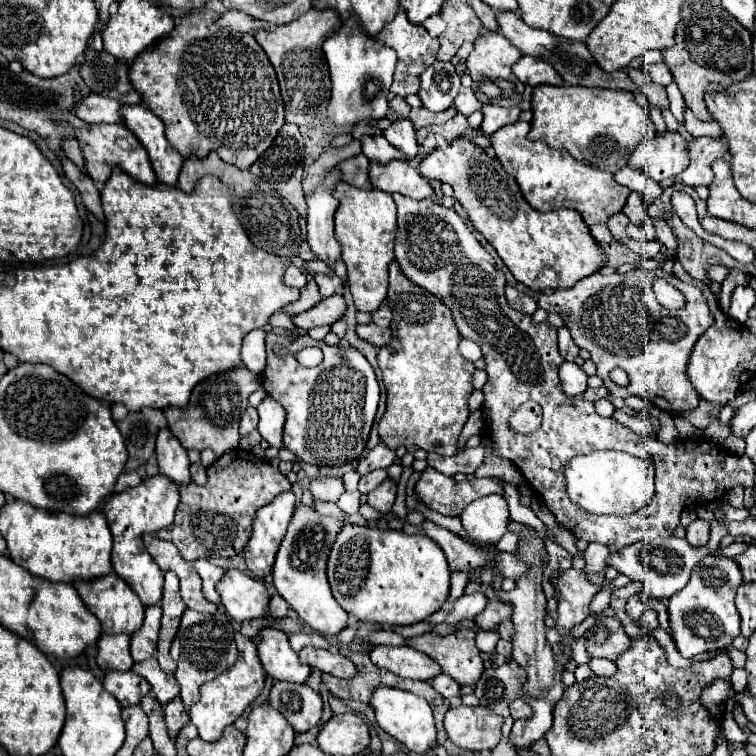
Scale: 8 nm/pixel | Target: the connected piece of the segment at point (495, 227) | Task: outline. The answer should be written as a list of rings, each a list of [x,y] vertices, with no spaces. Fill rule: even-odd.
[[[466,137],[454,139],[444,149],[434,149],[420,161],[420,175],[426,179],[436,179],[454,187],[454,195],[460,205],[466,209],[472,225],[480,231],[488,243],[498,251],[504,265],[510,269],[516,281],[524,283],[532,291],[542,289],[566,289],[572,287],[576,281],[592,275],[600,267],[604,267],[606,257],[600,245],[592,239],[588,225],[584,223],[582,215],[574,209],[558,209],[558,211],[538,211],[534,209],[520,193],[520,187],[514,177],[508,177],[496,157],[490,157],[482,147],[474,145]]]

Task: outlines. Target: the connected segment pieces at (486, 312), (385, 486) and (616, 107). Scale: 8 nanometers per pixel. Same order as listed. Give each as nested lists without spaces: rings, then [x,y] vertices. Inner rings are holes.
[[[394,193],[392,197],[398,207],[398,231],[396,231],[394,253],[396,253],[398,265],[402,267],[402,273],[410,281],[414,281],[414,285],[418,285],[418,287],[430,291],[432,295],[436,295],[438,299],[442,299],[444,305],[452,309],[452,319],[454,319],[460,335],[476,341],[482,347],[486,371],[488,371],[488,381],[482,389],[484,391],[482,413],[488,423],[488,427],[486,427],[488,439],[494,443],[492,451],[500,457],[510,459],[522,471],[526,481],[544,499],[546,507],[556,517],[558,525],[562,525],[570,533],[574,533],[576,539],[598,541],[608,547],[614,545],[614,549],[624,549],[626,545],[632,545],[634,541],[654,541],[654,539],[672,537],[674,529],[680,523],[680,513],[686,507],[710,503],[716,499],[720,501],[736,485],[744,485],[744,487],[754,485],[754,463],[746,455],[740,455],[740,457],[732,455],[722,445],[712,445],[702,435],[700,435],[700,441],[698,439],[680,439],[680,443],[664,445],[654,437],[652,439],[640,437],[636,431],[614,421],[612,417],[600,417],[594,409],[594,403],[588,401],[586,397],[568,397],[562,391],[562,383],[558,379],[558,369],[564,363],[564,359],[558,351],[556,327],[552,327],[548,321],[532,323],[532,315],[518,313],[516,309],[512,309],[508,305],[508,301],[504,297],[504,273],[500,269],[496,269],[492,255],[480,245],[480,241],[466,227],[466,223],[460,219],[460,215],[454,209],[446,209],[444,205],[432,203],[432,199],[416,201],[416,199],[398,195],[398,193]],[[528,399],[540,403],[540,407],[544,409],[544,419],[542,419],[542,425],[534,433],[522,435],[522,433],[512,431],[508,421],[510,421],[512,413],[516,411],[516,407],[520,407]],[[594,449],[618,449],[618,451],[626,451],[626,453],[632,453],[632,449],[636,449],[638,457],[654,461],[654,497],[636,515],[626,515],[626,517],[592,515],[570,501],[570,497],[566,493],[566,479],[564,479],[562,467],[570,457],[590,453]]]
[[[386,479],[382,485],[378,485],[374,491],[368,493],[368,505],[376,509],[380,515],[392,511],[394,499],[396,499],[396,483],[392,479]]]
[[[540,85],[532,93],[532,113],[530,139],[542,139],[554,149],[562,147],[578,161],[610,173],[628,163],[640,141],[656,137],[648,109],[638,105],[634,93],[620,89]]]

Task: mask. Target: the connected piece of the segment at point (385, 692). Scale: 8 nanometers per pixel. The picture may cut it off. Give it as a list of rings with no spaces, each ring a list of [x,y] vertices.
[[[380,687],[374,691],[374,697],[370,699],[370,705],[374,707],[376,721],[378,725],[392,735],[396,741],[406,745],[414,753],[426,753],[436,745],[436,727],[434,727],[434,717],[432,709],[426,699],[402,691],[402,689],[390,689],[390,687]]]

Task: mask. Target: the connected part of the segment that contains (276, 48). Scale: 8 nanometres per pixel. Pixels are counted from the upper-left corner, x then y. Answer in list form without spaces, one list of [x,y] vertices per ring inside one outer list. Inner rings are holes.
[[[310,9],[302,17],[294,19],[288,25],[276,27],[274,31],[256,29],[254,37],[266,51],[270,63],[276,69],[280,91],[286,107],[286,121],[294,125],[308,125],[316,127],[322,125],[326,119],[326,103],[330,99],[330,75],[326,57],[322,53],[322,43],[328,35],[340,29],[342,21],[334,9]]]

